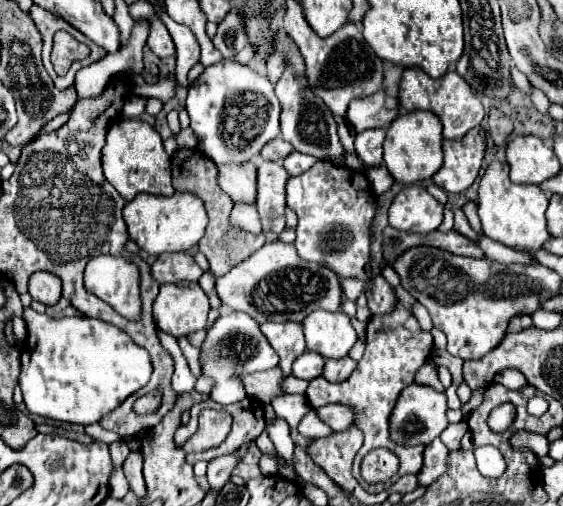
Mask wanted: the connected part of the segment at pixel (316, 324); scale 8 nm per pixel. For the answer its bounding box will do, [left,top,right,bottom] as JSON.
[302,310,356,358]

